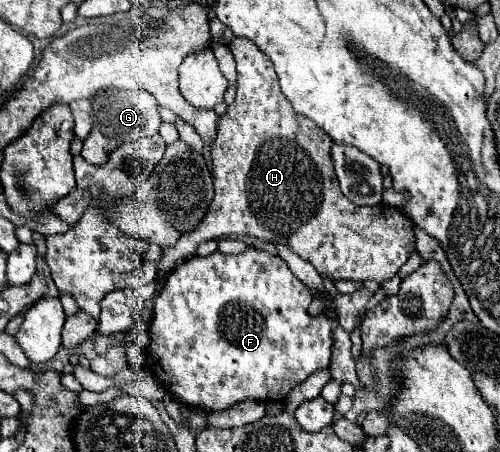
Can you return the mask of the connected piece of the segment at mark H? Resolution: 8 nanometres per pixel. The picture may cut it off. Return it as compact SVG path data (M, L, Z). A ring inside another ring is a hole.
M234 37L228 47L238 63L238 83L236 99L228 105L228 113L220 117L218 137L210 149L214 167L214 199L204 223L200 223L192 233L182 235L174 247L166 247L162 251L162 257L156 261L158 275L170 273L184 263L184 259L194 257L200 241L250 235L290 247L298 257L310 261L316 271L328 279L374 279L378 285L392 279L416 251L412 219L400 207L390 207L384 203L374 207L358 207L346 199L336 183L336 173L332 167L330 149L334 141L328 139L328 135L324 135L324 131L320 131L308 117L294 113L292 105L280 91L272 61L264 57L256 45L242 37Z

